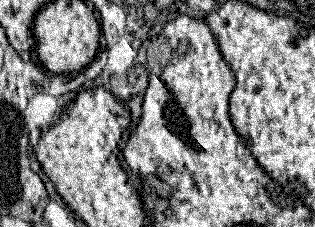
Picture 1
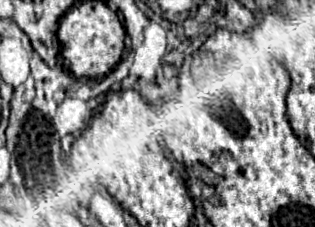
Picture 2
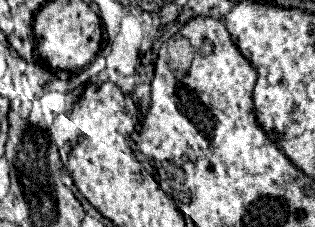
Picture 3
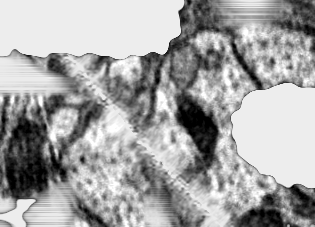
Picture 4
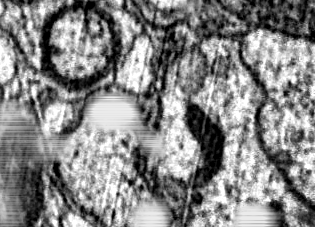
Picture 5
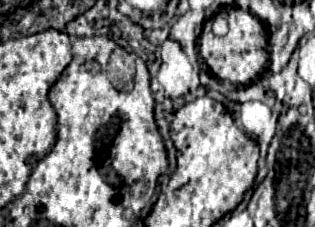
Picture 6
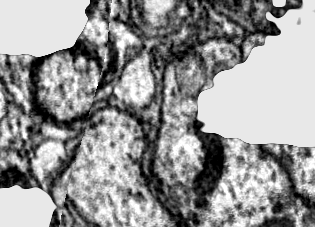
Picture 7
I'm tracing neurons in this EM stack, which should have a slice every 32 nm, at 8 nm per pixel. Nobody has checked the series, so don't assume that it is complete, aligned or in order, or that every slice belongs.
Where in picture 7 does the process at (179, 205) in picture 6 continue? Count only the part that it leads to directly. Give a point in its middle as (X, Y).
(102, 174)

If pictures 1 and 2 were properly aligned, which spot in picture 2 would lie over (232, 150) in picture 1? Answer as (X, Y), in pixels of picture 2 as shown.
(291, 150)

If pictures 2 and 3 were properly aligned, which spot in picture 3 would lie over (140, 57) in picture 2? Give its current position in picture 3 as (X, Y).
(117, 47)

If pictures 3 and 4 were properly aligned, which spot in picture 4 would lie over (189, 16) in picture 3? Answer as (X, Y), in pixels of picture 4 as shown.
(195, 26)

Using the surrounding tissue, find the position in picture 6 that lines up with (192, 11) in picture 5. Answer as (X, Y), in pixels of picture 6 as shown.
(122, 11)

